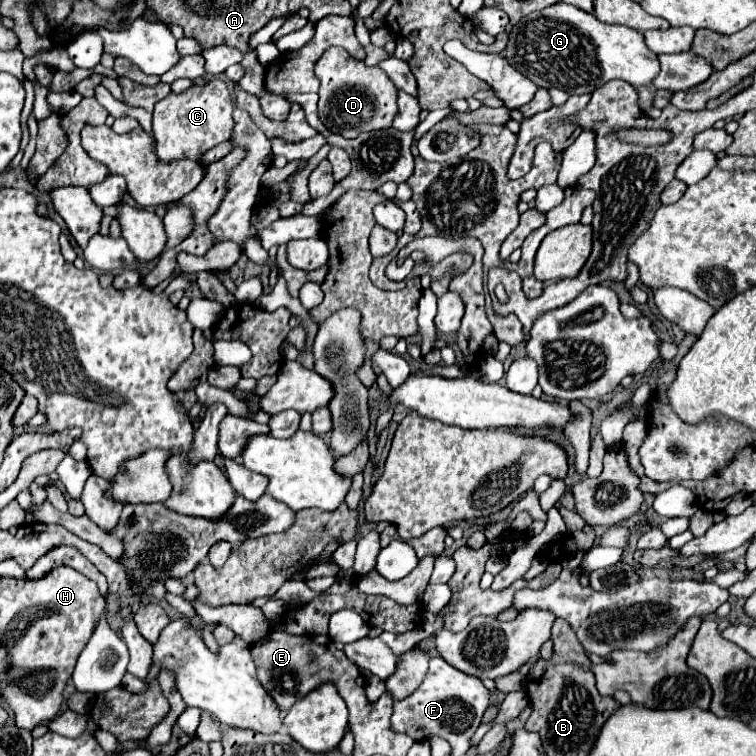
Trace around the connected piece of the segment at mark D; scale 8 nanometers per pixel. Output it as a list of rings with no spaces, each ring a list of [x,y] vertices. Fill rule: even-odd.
[[[330,47],[316,61],[314,75],[320,79],[318,115],[328,129],[338,131],[344,137],[356,137],[362,131],[386,129],[392,125],[398,111],[396,85],[380,67],[368,67],[350,57],[342,47]]]

